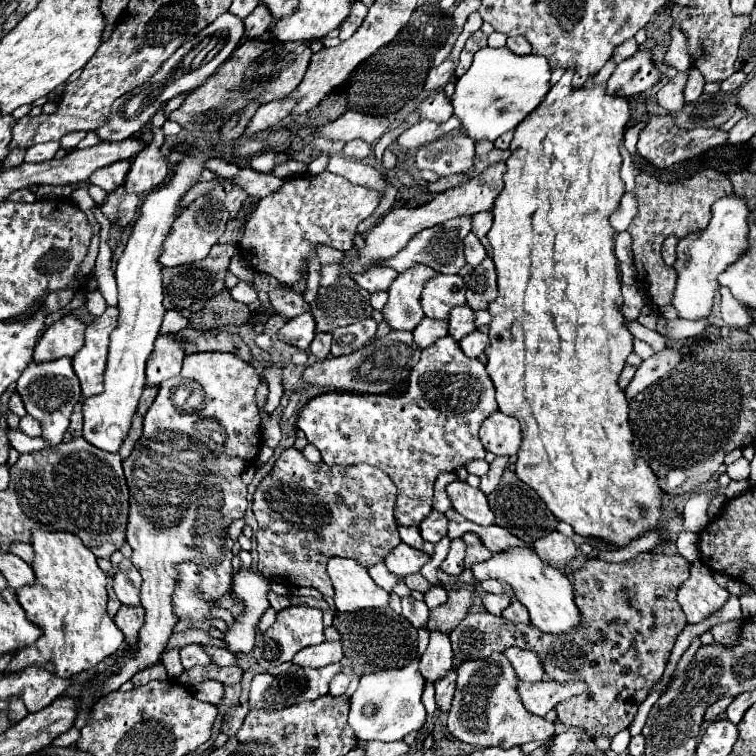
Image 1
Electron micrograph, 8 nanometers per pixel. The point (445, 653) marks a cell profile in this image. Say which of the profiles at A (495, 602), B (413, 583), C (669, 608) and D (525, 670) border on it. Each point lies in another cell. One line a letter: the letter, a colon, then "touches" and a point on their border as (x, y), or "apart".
A: apart
B: apart
C: touches (451, 645)
D: apart

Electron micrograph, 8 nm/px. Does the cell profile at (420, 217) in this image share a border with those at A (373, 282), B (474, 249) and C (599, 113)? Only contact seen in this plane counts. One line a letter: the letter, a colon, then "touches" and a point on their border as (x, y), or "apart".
A: touches (364, 270)
B: apart
C: touches (503, 185)

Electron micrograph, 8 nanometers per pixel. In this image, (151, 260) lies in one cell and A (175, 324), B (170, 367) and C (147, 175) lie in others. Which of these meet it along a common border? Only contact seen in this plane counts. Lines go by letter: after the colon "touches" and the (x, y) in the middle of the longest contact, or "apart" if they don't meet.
A: touches (162, 321)
B: touches (147, 359)
C: touches (162, 183)

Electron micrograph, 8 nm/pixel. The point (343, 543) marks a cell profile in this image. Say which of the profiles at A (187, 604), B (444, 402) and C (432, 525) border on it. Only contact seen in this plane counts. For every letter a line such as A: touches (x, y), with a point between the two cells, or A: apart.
A: apart
B: touches (378, 468)
C: apart

